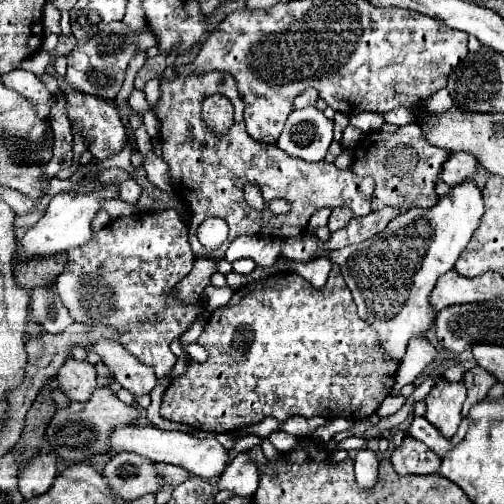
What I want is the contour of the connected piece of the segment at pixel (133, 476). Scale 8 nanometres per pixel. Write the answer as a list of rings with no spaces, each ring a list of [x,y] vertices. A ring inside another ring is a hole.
[[[122,452],[104,466],[104,476],[116,496],[132,502],[144,494],[156,494],[162,488],[162,474],[150,458]]]

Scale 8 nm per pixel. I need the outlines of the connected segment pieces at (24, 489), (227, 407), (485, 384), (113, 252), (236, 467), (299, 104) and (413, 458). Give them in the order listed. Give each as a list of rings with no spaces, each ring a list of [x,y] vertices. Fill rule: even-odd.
[[[52,452],[36,454],[20,472],[20,492],[24,498],[34,498],[44,494],[56,478],[56,456]]]
[[[338,264],[332,266],[322,288],[314,288],[296,272],[280,272],[242,286],[226,306],[210,314],[198,344],[208,352],[206,362],[200,364],[192,360],[188,370],[170,382],[162,394],[160,416],[208,432],[240,430],[258,424],[268,416],[274,416],[280,422],[290,416],[364,420],[372,416],[390,394],[398,370],[398,362],[388,358],[382,350],[372,324],[356,314],[356,304],[342,280]]]
[[[472,366],[466,370],[466,374],[464,374],[464,384],[468,388],[468,398],[464,402],[466,414],[468,414],[470,406],[474,406],[478,400],[482,400],[488,394],[488,390],[492,388],[494,382],[496,382],[496,378],[478,366]]]
[[[166,208],[158,212],[138,212],[132,216],[116,218],[106,228],[94,232],[86,244],[70,248],[66,258],[68,262],[62,274],[56,278],[56,288],[74,322],[88,326],[104,324],[116,328],[120,334],[120,344],[142,364],[150,366],[158,378],[170,372],[176,364],[176,356],[170,352],[168,344],[182,336],[204,310],[204,302],[200,298],[194,302],[184,302],[172,296],[174,286],[190,272],[194,262],[194,252],[188,244],[188,228],[178,212],[174,208]]]
[[[242,452],[230,462],[230,468],[226,468],[226,472],[222,474],[222,478],[218,478],[216,484],[218,490],[232,490],[236,492],[236,496],[252,496],[258,488],[258,480],[260,470],[256,462],[250,460],[246,452]]]
[[[306,88],[304,92],[300,92],[300,94],[294,98],[292,108],[294,108],[294,110],[300,110],[300,108],[306,108],[306,106],[312,106],[316,100],[318,100],[318,92],[316,92],[314,88]]]
[[[406,436],[404,442],[394,448],[390,460],[398,476],[434,474],[440,468],[440,458],[426,444],[412,436]]]

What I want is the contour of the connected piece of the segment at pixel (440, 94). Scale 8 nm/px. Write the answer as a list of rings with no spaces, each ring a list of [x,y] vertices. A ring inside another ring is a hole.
[[[442,88],[442,90],[438,90],[434,96],[430,96],[430,100],[426,100],[424,110],[426,110],[426,112],[444,114],[444,112],[448,112],[448,110],[450,110],[450,108],[454,108],[454,106],[456,106],[456,104],[454,104],[454,100],[450,98],[448,90],[446,90],[446,88]]]

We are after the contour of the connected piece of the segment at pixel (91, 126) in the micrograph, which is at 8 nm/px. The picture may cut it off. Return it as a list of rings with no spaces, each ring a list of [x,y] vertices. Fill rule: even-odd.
[[[68,90],[64,92],[66,98],[66,116],[70,120],[70,132],[72,134],[80,134],[84,138],[84,142],[88,144],[88,150],[92,152],[94,158],[108,158],[118,154],[124,146],[126,146],[126,128],[118,118],[116,106],[108,100],[90,96],[90,94],[82,94],[76,90]]]

